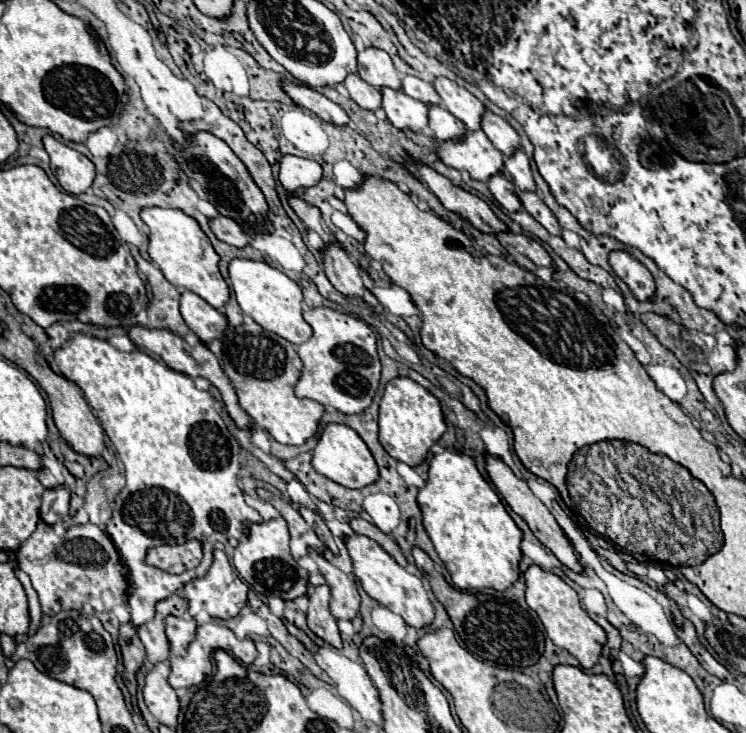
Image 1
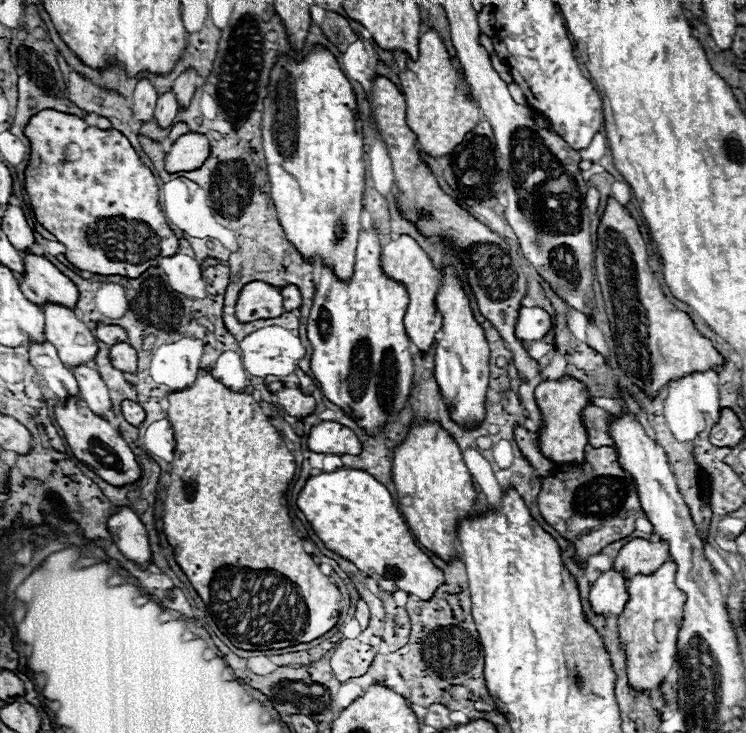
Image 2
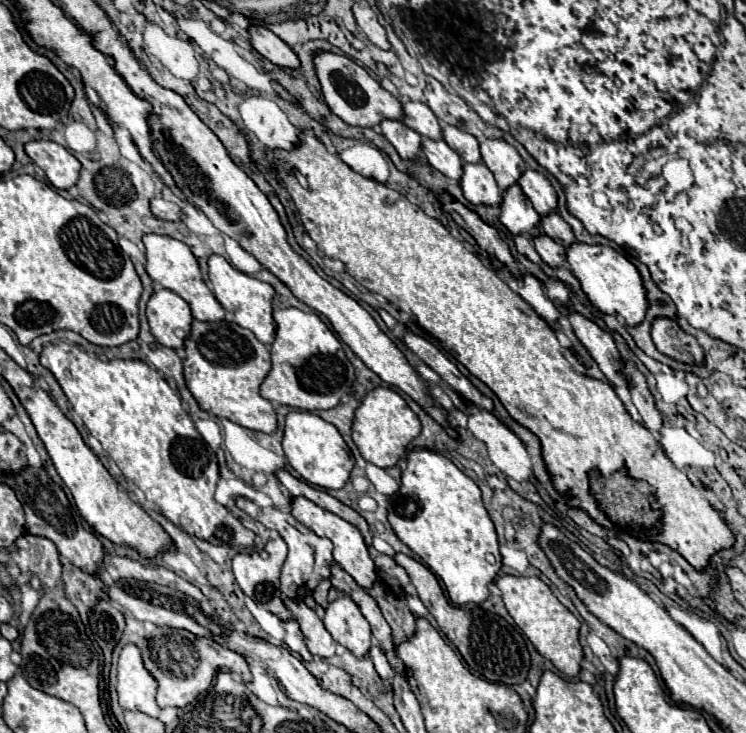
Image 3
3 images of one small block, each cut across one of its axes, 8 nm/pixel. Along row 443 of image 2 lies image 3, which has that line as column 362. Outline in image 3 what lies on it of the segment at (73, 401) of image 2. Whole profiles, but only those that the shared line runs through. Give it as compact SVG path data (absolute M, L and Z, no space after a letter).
M320 50L314 54L312 62L314 62L314 70L320 80L320 90L324 94L328 108L336 116L340 116L346 124L372 128L374 124L380 124L380 120L384 118L390 118L390 120L402 118L400 100L394 98L388 90L384 90L378 80L374 80L360 64L356 64L348 56Z

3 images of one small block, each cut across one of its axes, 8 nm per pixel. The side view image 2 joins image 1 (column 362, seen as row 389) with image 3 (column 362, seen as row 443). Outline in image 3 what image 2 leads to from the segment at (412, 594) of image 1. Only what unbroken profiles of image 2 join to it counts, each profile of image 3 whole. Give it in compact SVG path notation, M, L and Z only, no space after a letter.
M294 498L292 500L292 516L302 522L304 526L308 526L312 532L316 532L318 536L326 536L328 540L332 540L334 544L334 560L362 586L362 588L370 588L370 584L374 584L374 580L378 580L376 574L376 566L374 560L368 554L368 548L364 544L362 534L358 532L358 528L354 528L350 522L342 520L340 516L316 506L312 500L308 498Z

